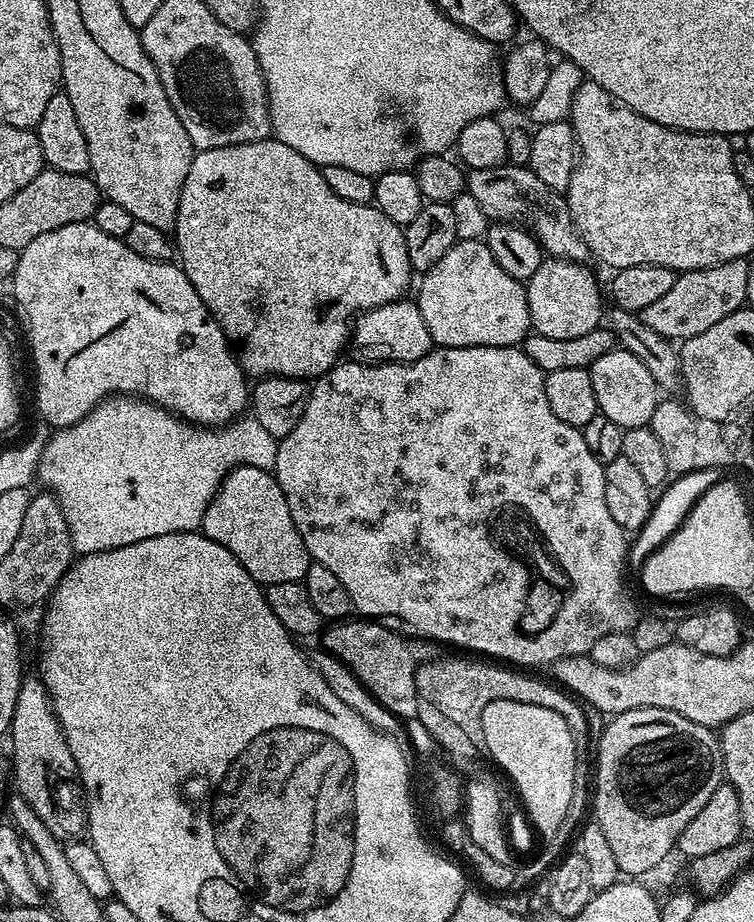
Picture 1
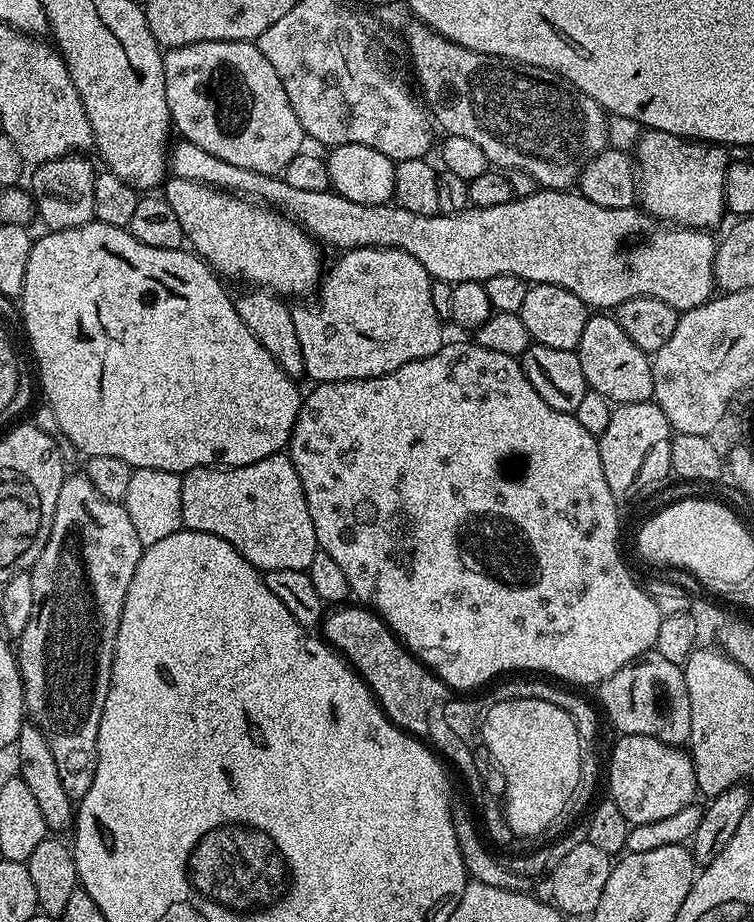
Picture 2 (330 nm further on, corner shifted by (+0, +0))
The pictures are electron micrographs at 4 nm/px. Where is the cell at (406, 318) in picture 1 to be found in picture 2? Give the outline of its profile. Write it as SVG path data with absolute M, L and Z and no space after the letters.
M350 248L337 256L340 257L337 258L336 265L329 272L327 269L326 275L321 279L318 295L315 299L311 302L301 303L304 304L301 308L298 308L298 306L292 308L294 330L298 330L298 343L302 346L304 376L307 379L312 379L312 382L329 384L330 382L342 382L343 380L374 378L382 374L390 374L394 370L398 370L398 366L406 366L406 362L414 362L418 358L426 358L444 347L446 337L444 337L443 330L440 329L442 319L437 310L434 310L433 299L431 297L433 279L422 266L422 262L418 262L418 258L414 258L397 248Z

